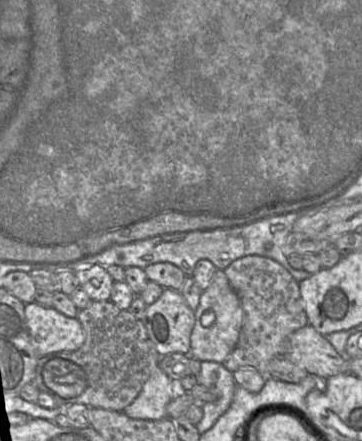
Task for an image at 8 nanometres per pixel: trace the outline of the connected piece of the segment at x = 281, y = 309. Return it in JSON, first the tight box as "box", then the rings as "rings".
{"box":[223,255,309,378],"rings":[[[258,255],[242,257],[223,271],[244,311],[238,342],[223,365],[231,373],[252,368],[267,378],[268,364],[274,358],[285,355],[291,334],[309,324],[299,282],[277,261]]]}

